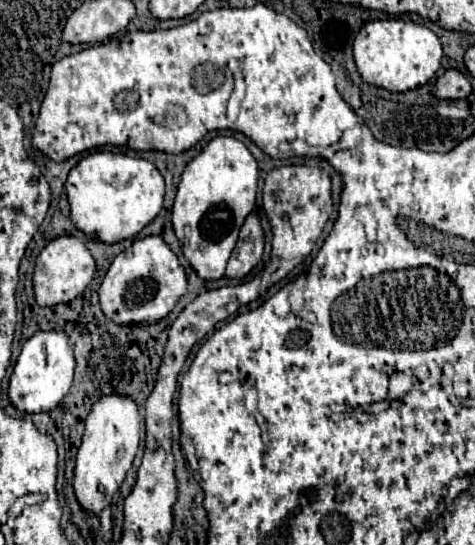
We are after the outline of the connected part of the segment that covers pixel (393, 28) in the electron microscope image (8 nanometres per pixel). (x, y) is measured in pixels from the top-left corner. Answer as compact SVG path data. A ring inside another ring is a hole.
M410 18L372 20L356 34L354 60L358 72L368 84L390 92L406 92L424 86L436 74L442 60L442 44L428 26Z

